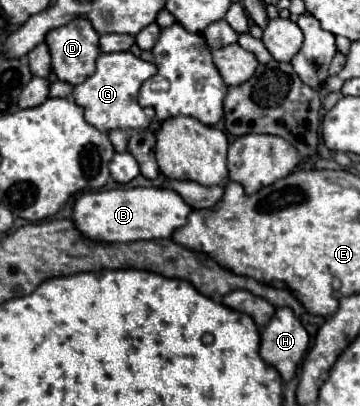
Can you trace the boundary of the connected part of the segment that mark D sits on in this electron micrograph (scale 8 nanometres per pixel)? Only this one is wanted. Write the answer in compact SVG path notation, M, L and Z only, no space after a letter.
M73 18L65 26L49 30L45 36L45 44L49 46L51 72L57 76L57 80L67 82L71 86L77 86L95 72L95 60L101 54L99 34L95 32L95 28L91 26L91 22L87 18Z

